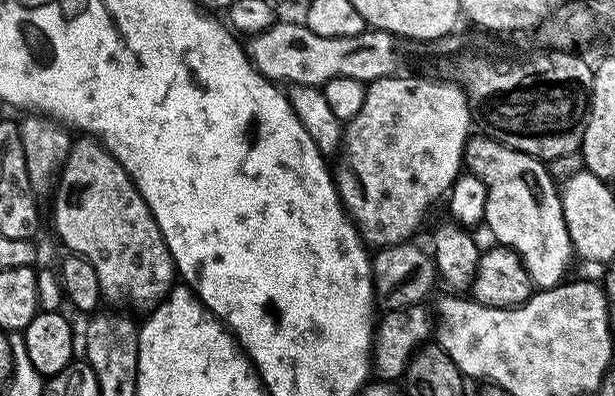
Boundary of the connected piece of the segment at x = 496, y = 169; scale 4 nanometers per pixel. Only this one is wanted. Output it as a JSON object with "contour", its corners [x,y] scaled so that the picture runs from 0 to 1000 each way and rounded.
{"contour":[[[763,346],[754,361],[754,407],[774,447],[784,452],[790,485],[785,568],[803,586],[808,614],[837,631],[862,687],[867,725],[893,732],[919,710],[924,659],[933,652],[906,452],[883,407],[847,379],[818,369],[805,346]]]}

